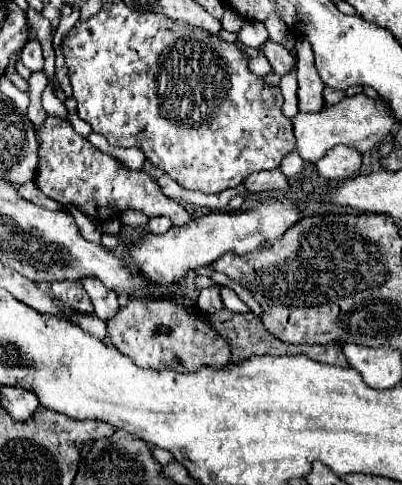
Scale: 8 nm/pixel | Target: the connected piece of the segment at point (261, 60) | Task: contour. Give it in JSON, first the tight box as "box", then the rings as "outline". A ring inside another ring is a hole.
{"box":[249,53,273,75],"outline":[[[259,53],[257,57],[249,59],[249,69],[255,73],[255,75],[271,75],[273,73],[273,67],[271,63],[267,61],[267,57],[263,53]]]}

